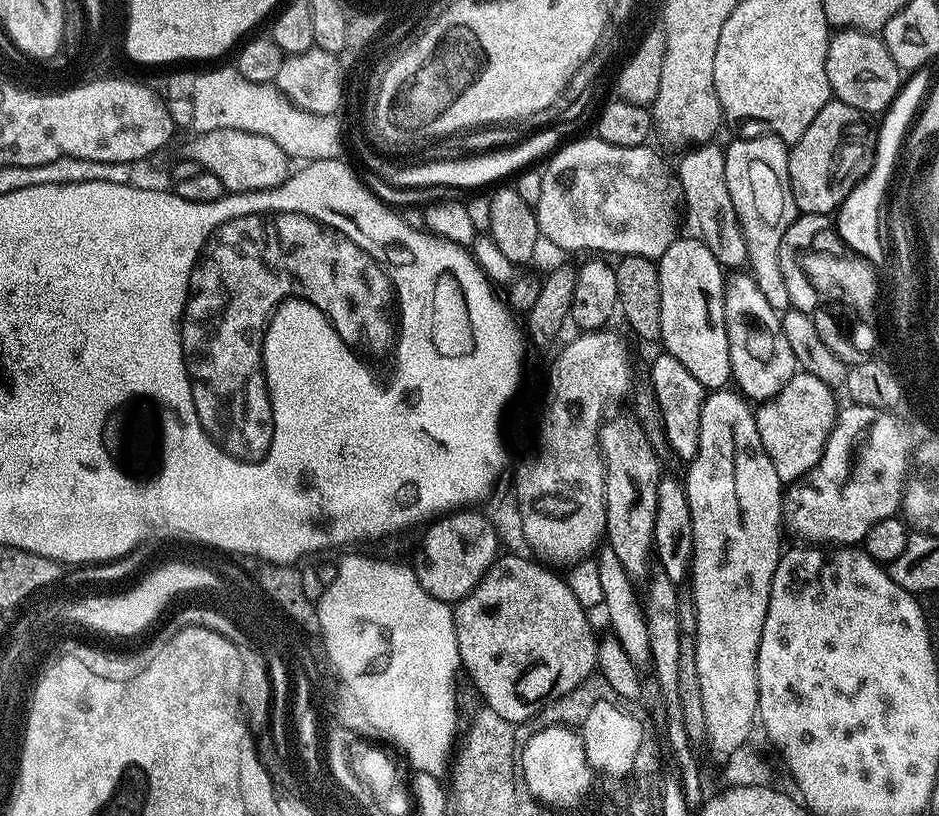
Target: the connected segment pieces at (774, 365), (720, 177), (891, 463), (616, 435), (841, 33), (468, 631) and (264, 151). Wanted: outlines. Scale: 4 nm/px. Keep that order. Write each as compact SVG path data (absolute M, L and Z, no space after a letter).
M742 274L729 275L724 285L732 380L749 401L763 402L780 393L782 386L786 386L786 382L796 375L798 365L790 350L790 342L786 342L786 334L782 334L781 313L766 302L762 290L758 290L755 277L751 274L738 275Z
M716 143L700 144L686 153L676 173L680 182L681 197L685 207L689 208L700 232L704 244L718 259L721 267L728 270L738 270L745 267L748 261L745 236L737 220L737 211L730 197L730 190L726 187L726 172L724 151Z
M849 403L848 408L841 407L836 417L836 424L832 427L832 433L828 436L828 441L824 447L824 453L816 467L804 477L803 480L791 485L786 492L786 520L800 536L805 536L808 542L831 542L836 546L856 546L864 539L864 535L874 526L874 522L882 522L886 518L897 515L902 508L902 493L906 488L906 481L910 476L910 469L914 464L914 444L912 448L912 436L908 433L908 428L895 415L892 410L882 408L871 408L861 404Z
M631 415L618 416L612 422L603 425L600 432L600 452L604 455L604 497L606 498L606 533L607 547L618 554L618 562L622 562L622 570L633 582L649 579L654 568L654 522L658 506L658 486L662 469L657 449L652 447L646 438L644 428L639 420Z
M861 28L839 29L829 39L826 54L826 78L832 87L832 95L837 100L854 106L857 113L883 114L900 93L902 73L900 67L890 58L883 39L875 32L864 32Z
M524 554L501 555L476 583L474 590L463 596L454 608L463 669L468 670L486 707L514 726L530 719L564 694L569 694L598 668L598 636L592 633L589 613L579 604L563 575L555 576L550 569L527 558Z
M223 128L201 133L196 140L190 152L191 159L198 161L203 171L219 178L229 193L261 192L267 188L277 188L289 179L290 158L282 150L282 146L278 146L278 142L262 134Z

